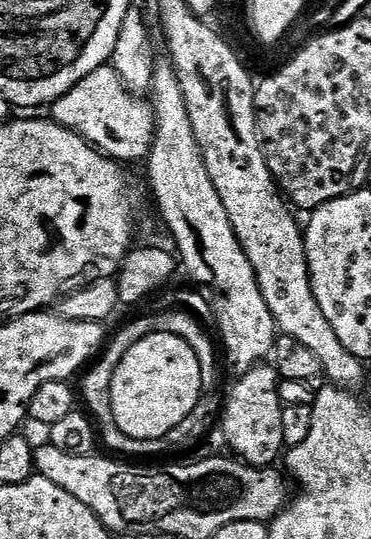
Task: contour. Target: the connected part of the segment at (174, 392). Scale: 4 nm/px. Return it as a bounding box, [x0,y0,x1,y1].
[111,334,201,440]

